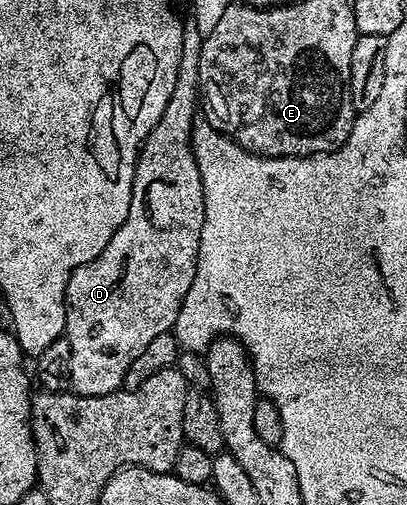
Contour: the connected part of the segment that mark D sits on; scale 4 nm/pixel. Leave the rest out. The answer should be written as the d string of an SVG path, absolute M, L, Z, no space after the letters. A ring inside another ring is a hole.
M193 18L187 19L182 26L182 49L180 50L180 66L176 74L176 86L172 88L172 98L168 98L168 106L164 106L164 114L160 114L160 122L156 122L156 126L152 126L152 130L148 134L148 138L142 143L142 148L138 151L138 165L134 171L134 181L132 182L132 202L128 206L128 218L124 218L124 222L112 234L112 238L108 242L108 246L104 246L104 250L100 250L100 254L96 254L96 258L92 258L92 262L88 262L84 266L80 266L68 278L68 286L66 287L66 331L64 339L68 342L68 346L72 350L72 378L70 379L70 388L77 392L79 396L103 396L109 392L117 392L126 383L126 375L132 366L132 362L136 362L136 358L140 358L140 354L144 354L144 349L148 346L148 342L153 342L154 339L160 338L160 334L170 332L173 329L176 318L180 314L180 306L184 295L184 276L182 280L182 264L191 263L192 260L192 234L196 234L204 226L204 186L200 182L200 170L196 166L196 158L194 157L194 147L190 144L190 134L196 123L196 115L200 110L200 89L198 87L198 71L200 70L200 50L202 49L203 34L197 28Z

